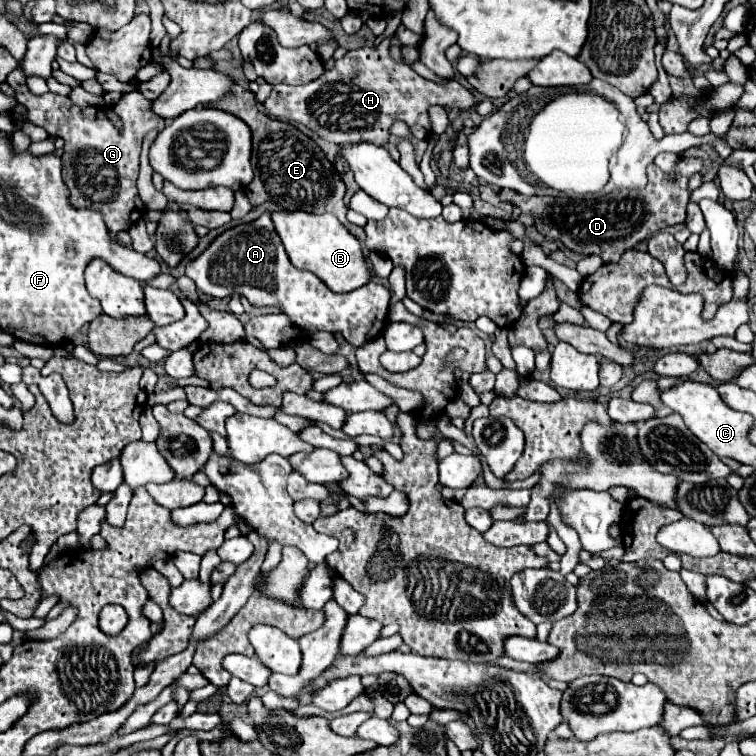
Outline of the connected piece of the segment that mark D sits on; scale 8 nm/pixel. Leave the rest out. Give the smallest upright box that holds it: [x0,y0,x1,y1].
[499,157,703,263]

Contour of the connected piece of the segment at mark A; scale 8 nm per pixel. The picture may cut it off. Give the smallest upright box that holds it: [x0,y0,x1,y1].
[185,213,391,347]

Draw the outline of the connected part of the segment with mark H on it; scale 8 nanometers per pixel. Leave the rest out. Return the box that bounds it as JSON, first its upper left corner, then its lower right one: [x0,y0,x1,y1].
[263,39,477,145]

